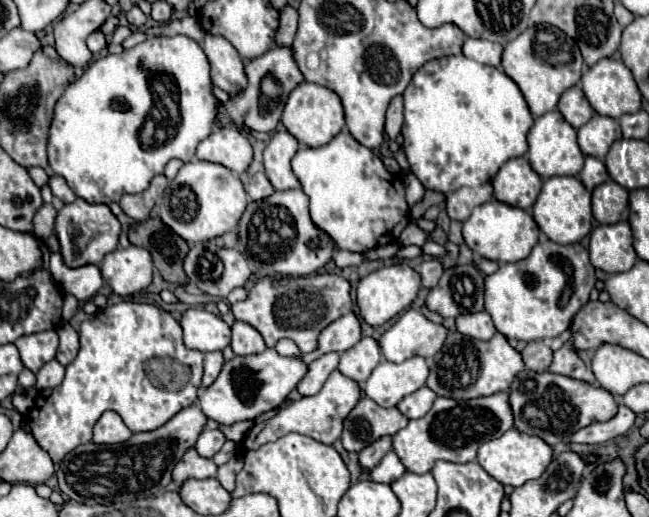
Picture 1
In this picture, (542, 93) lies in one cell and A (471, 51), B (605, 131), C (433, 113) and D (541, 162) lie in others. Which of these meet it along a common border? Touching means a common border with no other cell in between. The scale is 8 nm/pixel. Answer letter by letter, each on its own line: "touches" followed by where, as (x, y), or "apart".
A: touches (501, 56)
B: apart
C: touches (518, 89)
D: touches (545, 113)

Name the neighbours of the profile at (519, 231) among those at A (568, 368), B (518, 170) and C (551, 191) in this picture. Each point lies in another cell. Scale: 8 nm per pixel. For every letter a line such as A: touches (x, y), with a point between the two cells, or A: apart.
A: apart
B: touches (511, 205)
C: touches (535, 221)

